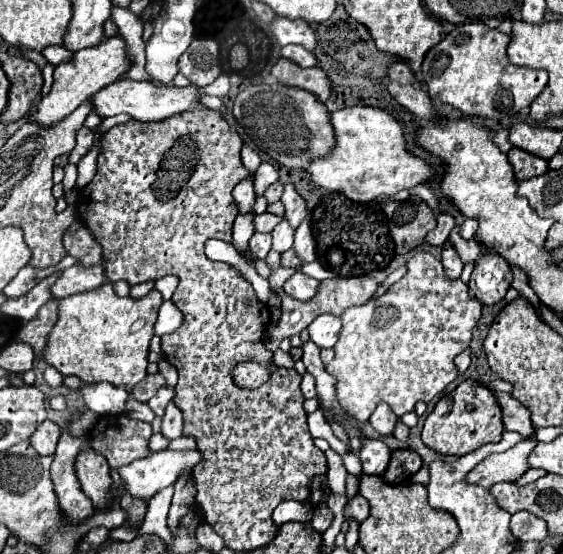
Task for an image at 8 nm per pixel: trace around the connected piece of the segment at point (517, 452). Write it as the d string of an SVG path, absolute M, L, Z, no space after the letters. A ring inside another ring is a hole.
M535 438L519 442L507 452L487 456L467 474L467 482L483 488L491 488L499 482L515 482L529 470L527 458L533 452L533 446L537 446Z

